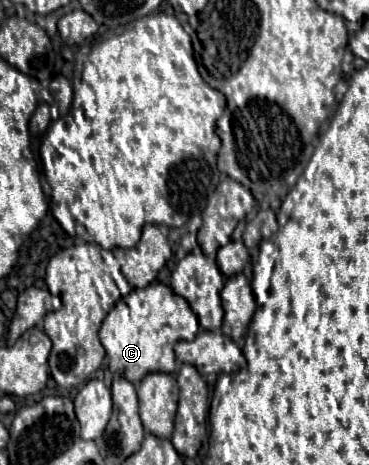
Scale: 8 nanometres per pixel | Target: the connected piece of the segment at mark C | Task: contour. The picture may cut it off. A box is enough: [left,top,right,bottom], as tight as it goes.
[99,281,199,383]

